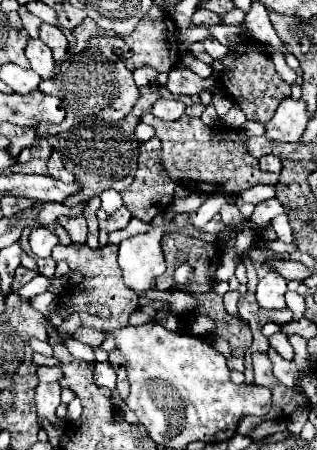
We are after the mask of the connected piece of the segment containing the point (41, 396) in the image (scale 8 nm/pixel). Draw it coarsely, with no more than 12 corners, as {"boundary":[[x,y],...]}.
{"boundary":[[39,383],[35,399],[39,417],[55,425],[61,405],[57,383]]}

